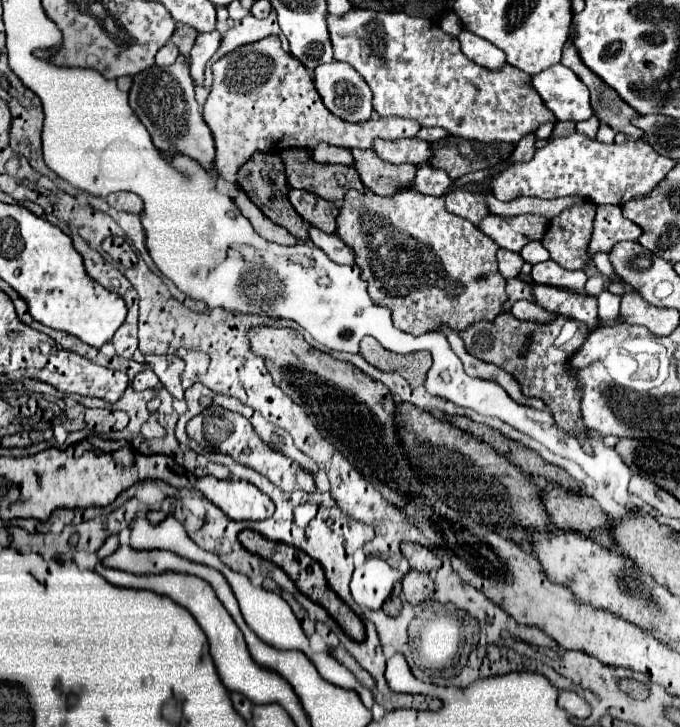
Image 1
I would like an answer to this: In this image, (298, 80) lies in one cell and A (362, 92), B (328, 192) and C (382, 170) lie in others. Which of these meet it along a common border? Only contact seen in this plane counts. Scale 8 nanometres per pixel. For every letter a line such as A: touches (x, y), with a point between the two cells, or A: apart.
A: touches (329, 109)
B: touches (293, 147)
C: touches (361, 149)

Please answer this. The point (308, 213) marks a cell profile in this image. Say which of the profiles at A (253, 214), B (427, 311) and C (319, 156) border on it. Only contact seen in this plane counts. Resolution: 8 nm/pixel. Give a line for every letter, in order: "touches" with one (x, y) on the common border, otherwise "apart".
A: apart
B: touches (335, 217)
C: apart

